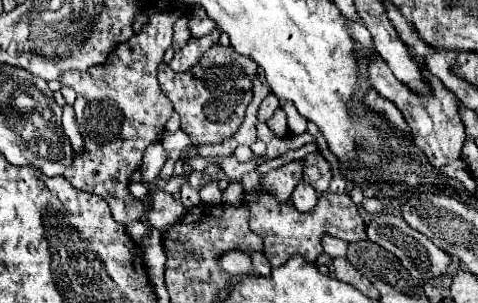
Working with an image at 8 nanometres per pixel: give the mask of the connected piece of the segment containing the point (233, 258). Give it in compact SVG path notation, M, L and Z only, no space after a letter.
M228 251L224 253L220 259L218 259L220 267L224 271L228 271L230 275L250 275L252 273L252 263L250 263L250 257L242 251Z

